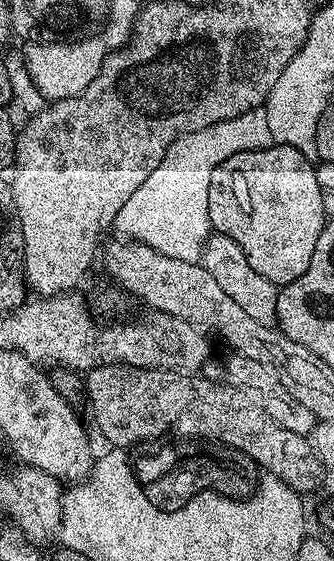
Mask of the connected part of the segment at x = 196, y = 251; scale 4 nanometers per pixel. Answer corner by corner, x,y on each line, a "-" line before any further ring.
264,106
253,108
241,116
221,120
219,123
211,124
210,127
203,127
200,131
181,136
165,153
155,171
144,180
143,186
127,199
127,203
123,205
117,216
116,229
131,237
130,240
157,250
168,258
181,259
184,262
198,262
204,254
205,242
208,241
212,230
208,210
208,192
215,167
225,162
231,155
247,150
269,149
274,143
272,118

